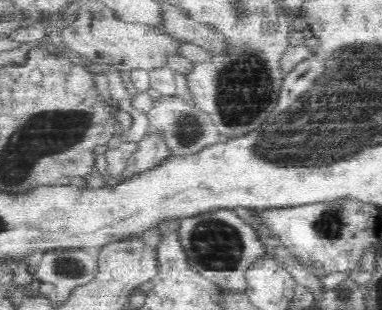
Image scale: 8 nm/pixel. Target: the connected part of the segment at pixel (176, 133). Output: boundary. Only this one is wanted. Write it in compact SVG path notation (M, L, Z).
M177 95L161 97L154 101L153 106L146 115L151 127L165 130L168 150L173 155L192 155L199 152L202 148L224 140L219 129L213 124L207 114L197 107L190 107Z

